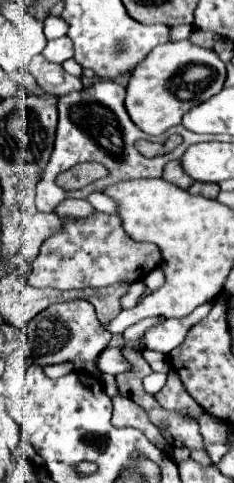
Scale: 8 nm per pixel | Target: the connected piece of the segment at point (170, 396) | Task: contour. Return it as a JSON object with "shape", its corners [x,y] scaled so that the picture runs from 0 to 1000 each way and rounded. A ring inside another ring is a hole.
{"shape":[[[726,768],[718,772],[718,789],[709,797],[667,814],[667,830],[718,847],[718,851],[752,851],[795,867],[829,867],[846,872],[863,859],[863,843],[846,843],[821,822],[795,814],[795,805],[778,801],[778,789],[761,781],[761,772]]]}

